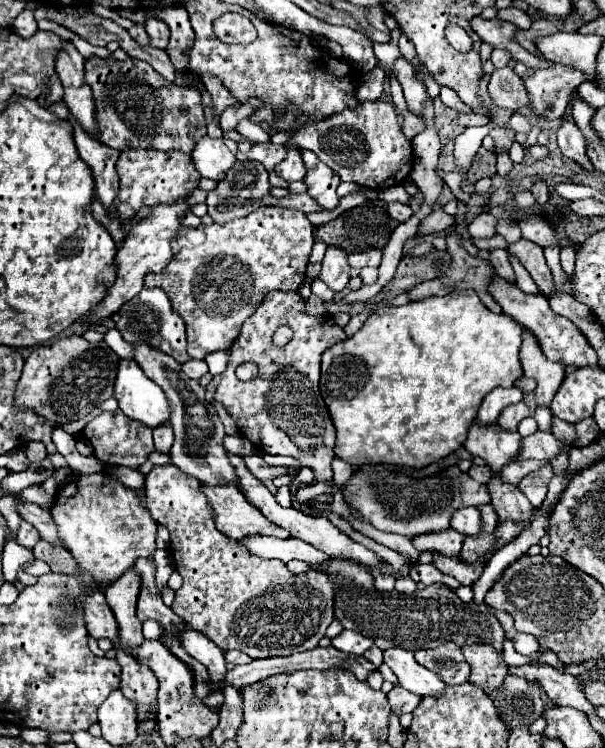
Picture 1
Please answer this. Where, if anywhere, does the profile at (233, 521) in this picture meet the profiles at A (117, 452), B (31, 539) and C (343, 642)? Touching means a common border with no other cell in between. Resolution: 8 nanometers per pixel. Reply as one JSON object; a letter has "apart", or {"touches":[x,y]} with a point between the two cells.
{"A":"apart","B":"apart","C":"apart"}

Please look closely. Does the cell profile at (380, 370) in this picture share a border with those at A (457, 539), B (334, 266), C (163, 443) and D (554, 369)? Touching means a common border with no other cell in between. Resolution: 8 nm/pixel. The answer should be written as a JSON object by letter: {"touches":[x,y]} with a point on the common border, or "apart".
{"A":"apart","B":"apart","C":"apart","D":{"touches":[519,353]}}

